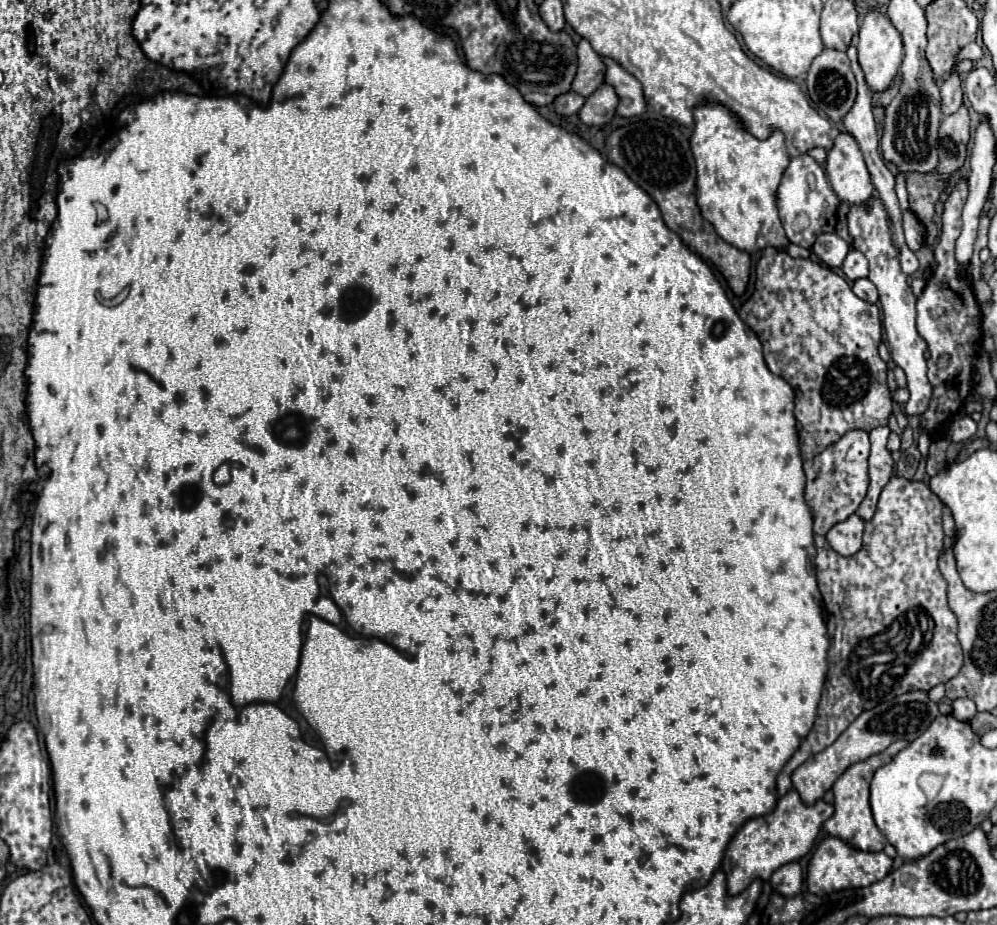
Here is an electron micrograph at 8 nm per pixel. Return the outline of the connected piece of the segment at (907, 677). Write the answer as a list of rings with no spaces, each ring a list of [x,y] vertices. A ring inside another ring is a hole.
[[[891,476],[891,480],[889,480],[889,482],[885,484],[885,488],[881,490],[881,496],[879,496],[879,502],[877,502],[875,516],[873,516],[869,522],[865,522],[863,546],[861,546],[861,550],[859,550],[857,554],[853,554],[853,556],[841,556],[841,554],[837,554],[837,552],[827,544],[827,540],[825,540],[823,536],[815,536],[815,548],[817,548],[817,556],[815,556],[815,572],[817,572],[819,590],[821,590],[821,594],[823,594],[823,602],[825,602],[825,610],[827,610],[827,632],[829,632],[829,642],[831,642],[831,648],[829,648],[829,674],[827,674],[825,688],[823,688],[823,696],[821,696],[821,702],[819,702],[819,712],[817,712],[815,726],[813,726],[813,730],[803,738],[799,750],[789,758],[789,762],[783,766],[783,770],[781,770],[779,778],[777,778],[777,790],[779,790],[779,796],[783,796],[783,794],[791,788],[791,774],[793,774],[793,770],[795,770],[797,766],[801,766],[801,764],[803,764],[807,758],[811,758],[813,754],[817,754],[817,752],[825,750],[827,746],[831,746],[831,744],[837,740],[837,736],[839,736],[839,734],[841,734],[841,732],[843,732],[843,730],[845,730],[845,728],[847,728],[847,726],[849,726],[849,724],[861,714],[861,712],[871,710],[871,708],[875,708],[877,704],[887,702],[887,700],[893,700],[895,696],[905,694],[905,692],[911,692],[911,690],[931,690],[933,686],[951,680],[951,678],[961,670],[961,666],[963,666],[963,652],[961,652],[961,646],[959,646],[959,640],[957,640],[957,618],[955,618],[955,614],[951,612],[951,608],[947,606],[947,582],[945,582],[945,578],[941,576],[939,566],[937,566],[937,558],[939,558],[939,552],[941,552],[941,548],[943,548],[943,536],[945,536],[945,534],[943,534],[943,522],[941,522],[941,500],[931,492],[931,488],[929,488],[925,482],[905,480],[905,478],[899,478],[899,476]],[[915,608],[923,610],[923,612],[935,622],[935,626],[933,626],[933,630],[931,630],[931,640],[925,640],[925,636],[923,636],[921,652],[917,650],[917,654],[915,654],[915,668],[889,668],[885,674],[881,674],[881,678],[871,678],[871,668],[865,668],[865,666],[863,666],[865,662],[861,662],[861,660],[857,658],[855,650],[861,652],[861,642],[863,642],[863,640],[869,640],[869,638],[873,638],[873,636],[877,636],[877,634],[887,632],[887,630],[893,626],[895,620],[899,620],[901,616],[905,616],[907,612],[911,612],[911,610],[915,610]]]

